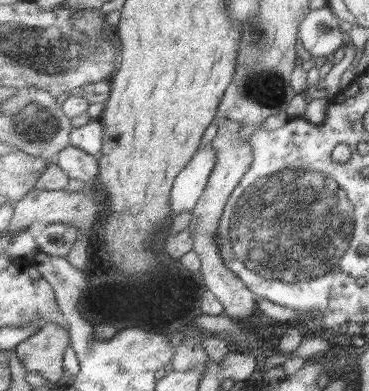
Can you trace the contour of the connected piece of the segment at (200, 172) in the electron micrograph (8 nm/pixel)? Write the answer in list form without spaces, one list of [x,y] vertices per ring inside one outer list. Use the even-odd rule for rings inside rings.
[[[212,142],[200,149],[194,158],[180,172],[170,196],[172,212],[180,215],[182,212],[193,211],[209,184],[209,179],[218,160],[218,151]]]

